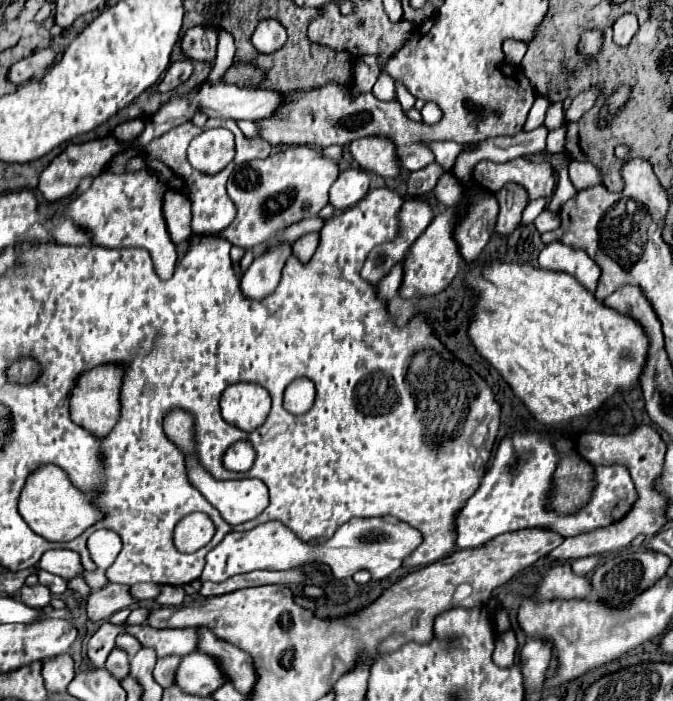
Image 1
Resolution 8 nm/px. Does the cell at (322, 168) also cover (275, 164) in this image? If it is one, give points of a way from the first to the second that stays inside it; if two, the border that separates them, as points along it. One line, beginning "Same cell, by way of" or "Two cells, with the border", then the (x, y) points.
Same cell, by way of (296, 167)

